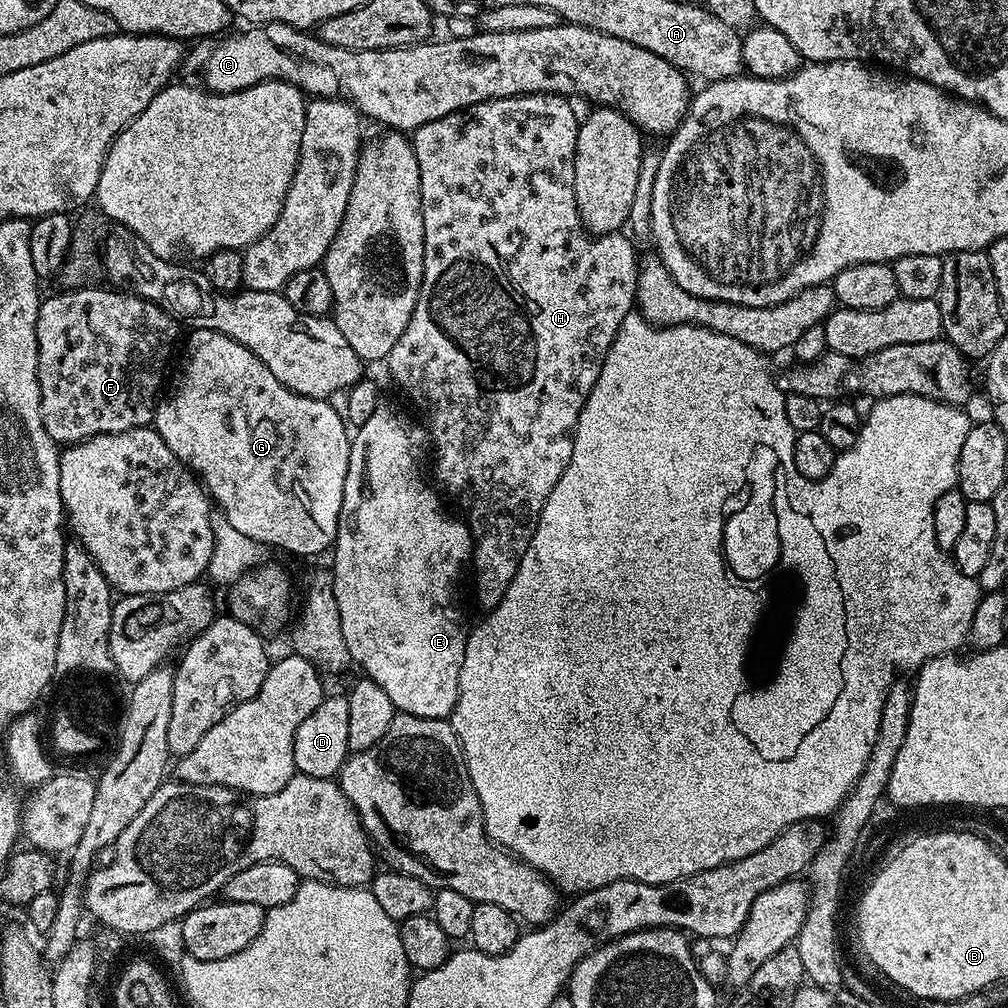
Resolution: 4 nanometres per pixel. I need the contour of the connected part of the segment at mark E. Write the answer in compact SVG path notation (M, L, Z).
M381 406L378 410L374 410L373 416L363 426L355 429L351 441L346 486L342 494L342 510L338 518L336 543L334 551L331 553L333 556L332 565L330 565L334 598L338 602L338 614L342 618L342 638L346 638L346 650L350 650L352 664L355 667L360 667L364 671L361 673L367 679L382 686L382 691L390 697L390 702L395 706L397 713L405 712L418 718L448 720L460 697L462 658L466 654L470 631L470 623L468 624L467 618L464 617L464 608L458 604L458 600L460 598L460 579L466 576L466 569L472 558L472 532L463 519L456 517L455 520L440 505L441 493L433 487L430 480L430 485L428 485L428 480L424 477L424 468L420 463L423 462L424 455L429 455L430 437L423 423L415 424L406 413L399 412L396 408Z

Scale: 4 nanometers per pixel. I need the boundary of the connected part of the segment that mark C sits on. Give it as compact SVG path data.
M258 28L236 36L206 38L199 41L190 54L202 78L201 85L216 93L236 93L240 89L262 84L266 80L284 80L296 85L300 90L317 99L333 99L340 92L338 78L327 65L299 60L293 54L270 42L265 31Z

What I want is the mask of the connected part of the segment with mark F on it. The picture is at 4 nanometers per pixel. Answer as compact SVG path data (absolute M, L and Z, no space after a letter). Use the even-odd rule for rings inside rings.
M88 287L63 290L57 296L45 295L38 310L36 341L42 426L60 446L79 444L92 436L149 427L156 418L160 383L176 344L177 321L154 302L133 296L127 290Z

